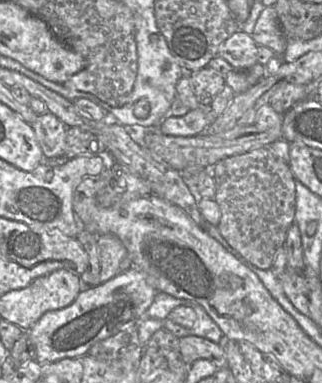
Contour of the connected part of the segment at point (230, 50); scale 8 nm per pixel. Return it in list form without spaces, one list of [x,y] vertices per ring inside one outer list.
[[[236,31],[219,47],[218,56],[235,70],[243,70],[257,63],[258,44],[251,35]]]

